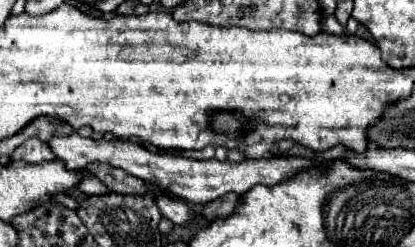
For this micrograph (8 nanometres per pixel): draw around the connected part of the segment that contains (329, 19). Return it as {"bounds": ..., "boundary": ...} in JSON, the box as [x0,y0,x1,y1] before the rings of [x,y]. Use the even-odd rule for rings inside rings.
{"bounds":[322,16,344,34],"boundary":[[[324,16],[322,18],[322,30],[332,32],[332,34],[344,34],[344,26],[340,26],[334,16]]]}

